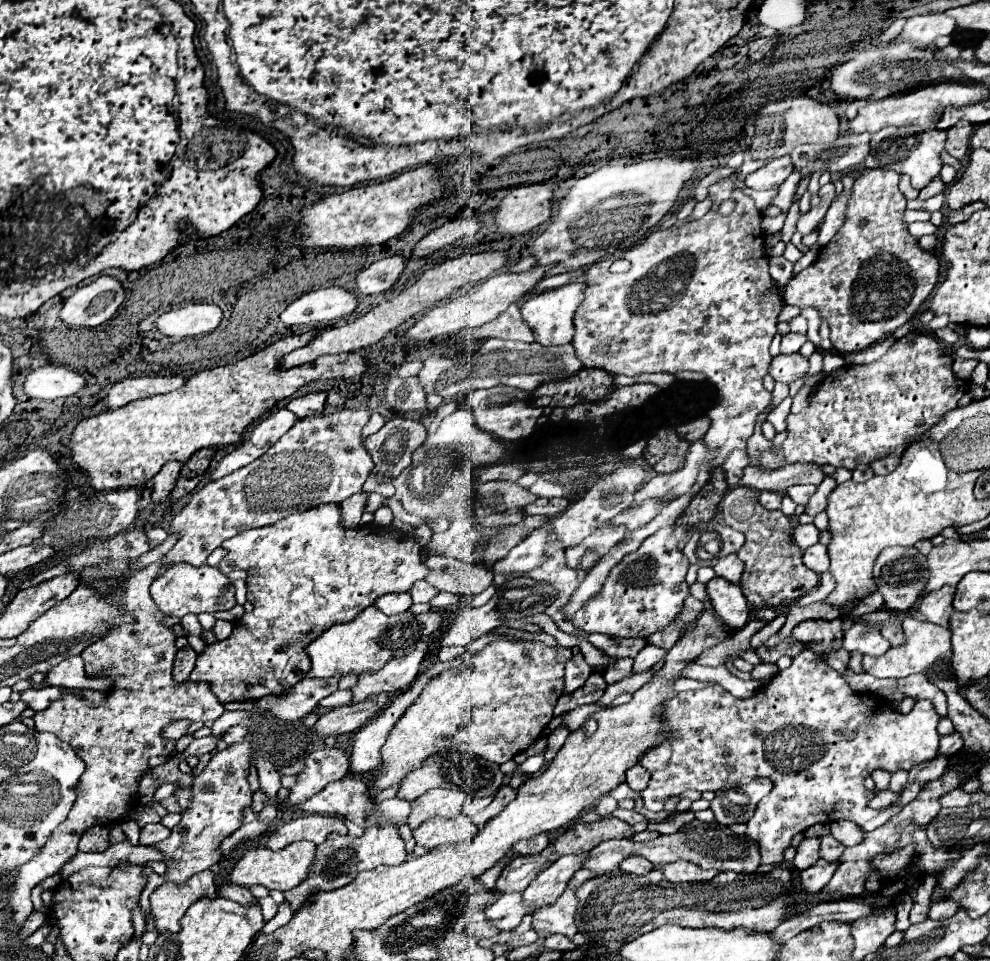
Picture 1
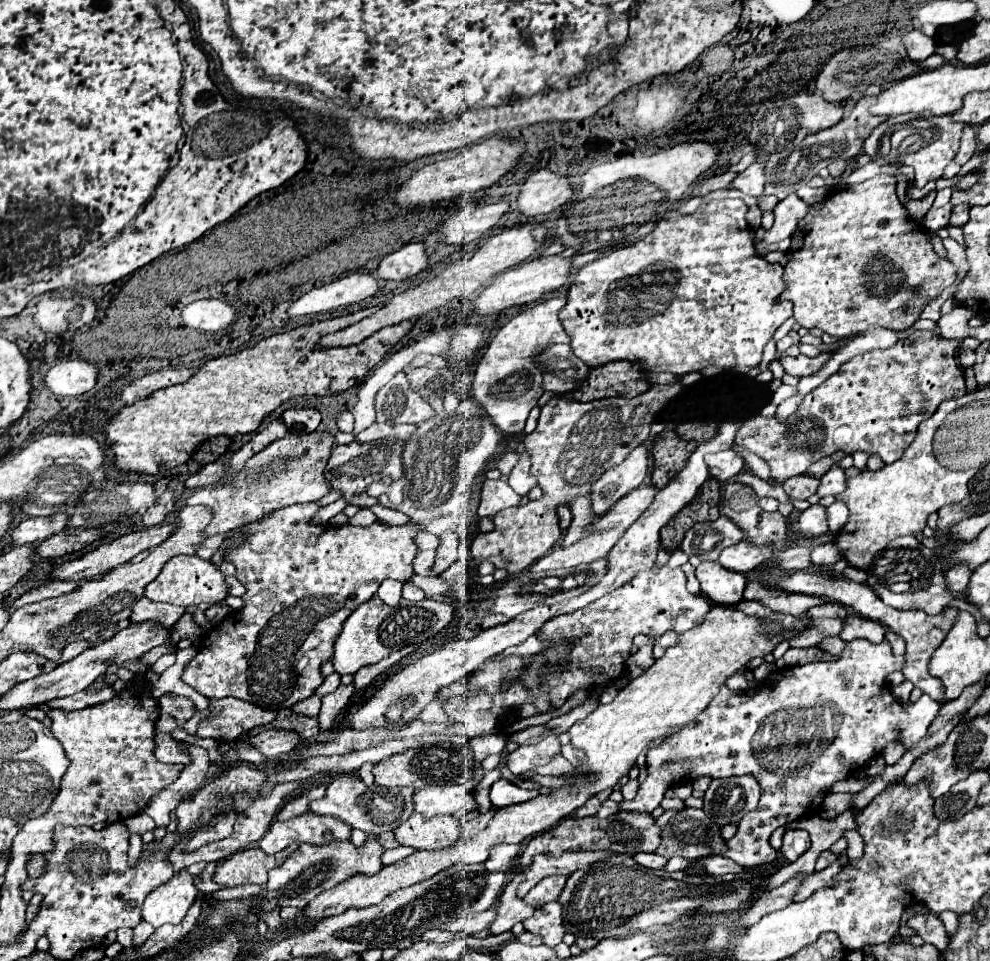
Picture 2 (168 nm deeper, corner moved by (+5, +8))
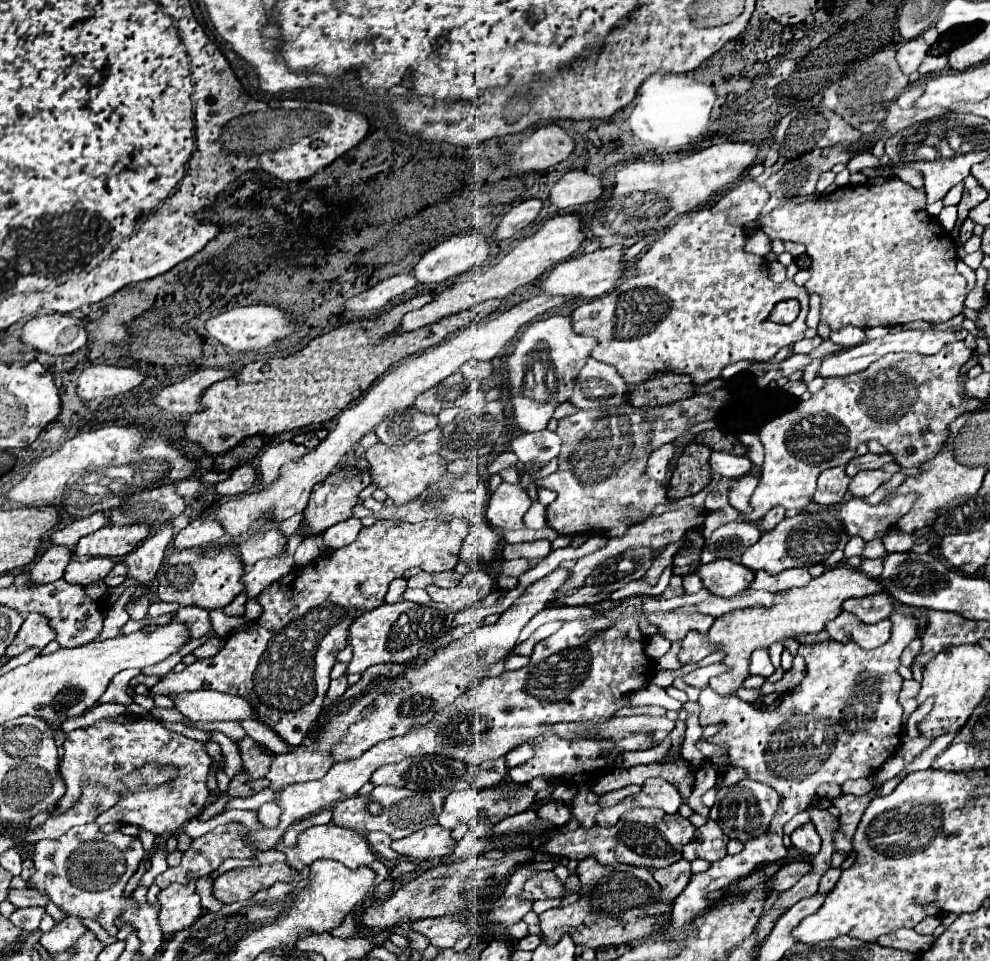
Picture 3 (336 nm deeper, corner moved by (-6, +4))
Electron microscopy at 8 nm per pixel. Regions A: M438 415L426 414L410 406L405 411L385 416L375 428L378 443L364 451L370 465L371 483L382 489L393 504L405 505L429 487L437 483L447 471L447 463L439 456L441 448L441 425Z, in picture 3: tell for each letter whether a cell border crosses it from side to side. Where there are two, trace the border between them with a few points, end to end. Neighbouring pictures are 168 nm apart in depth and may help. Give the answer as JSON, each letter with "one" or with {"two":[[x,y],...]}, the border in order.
{"A":{"two":[[440,427],[420,433],[403,444],[391,445],[381,440],[379,441]]}}

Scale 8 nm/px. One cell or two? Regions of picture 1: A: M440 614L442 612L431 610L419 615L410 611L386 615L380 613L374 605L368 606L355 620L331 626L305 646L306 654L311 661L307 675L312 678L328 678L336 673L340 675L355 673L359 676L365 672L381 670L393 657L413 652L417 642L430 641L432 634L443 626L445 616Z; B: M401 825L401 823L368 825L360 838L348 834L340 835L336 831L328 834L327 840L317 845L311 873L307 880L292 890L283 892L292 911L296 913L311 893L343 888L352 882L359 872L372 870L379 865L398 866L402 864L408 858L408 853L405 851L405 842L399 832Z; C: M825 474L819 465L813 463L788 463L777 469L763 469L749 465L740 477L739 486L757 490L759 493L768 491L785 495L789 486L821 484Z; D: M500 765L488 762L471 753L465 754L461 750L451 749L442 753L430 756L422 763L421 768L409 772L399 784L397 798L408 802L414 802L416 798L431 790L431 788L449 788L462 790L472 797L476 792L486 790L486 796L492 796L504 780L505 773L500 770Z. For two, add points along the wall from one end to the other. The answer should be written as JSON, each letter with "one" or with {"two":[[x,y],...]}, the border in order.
{"A":"one","B":"one","C":"one","D":"one"}

